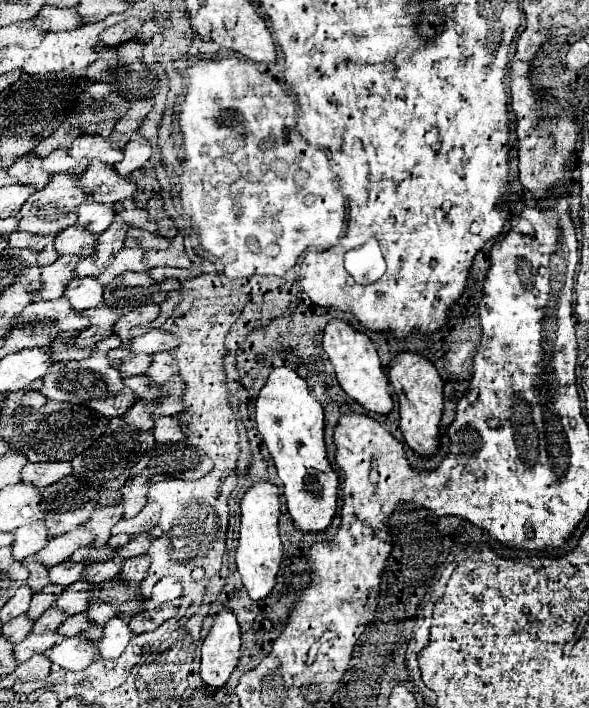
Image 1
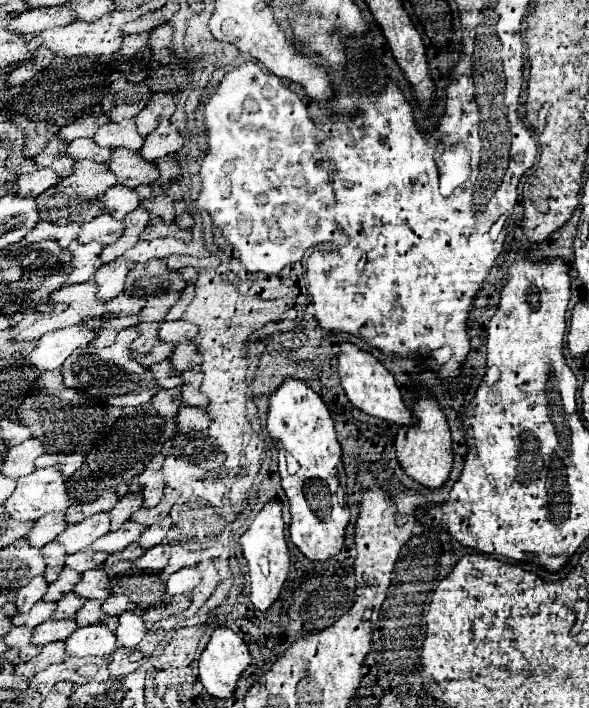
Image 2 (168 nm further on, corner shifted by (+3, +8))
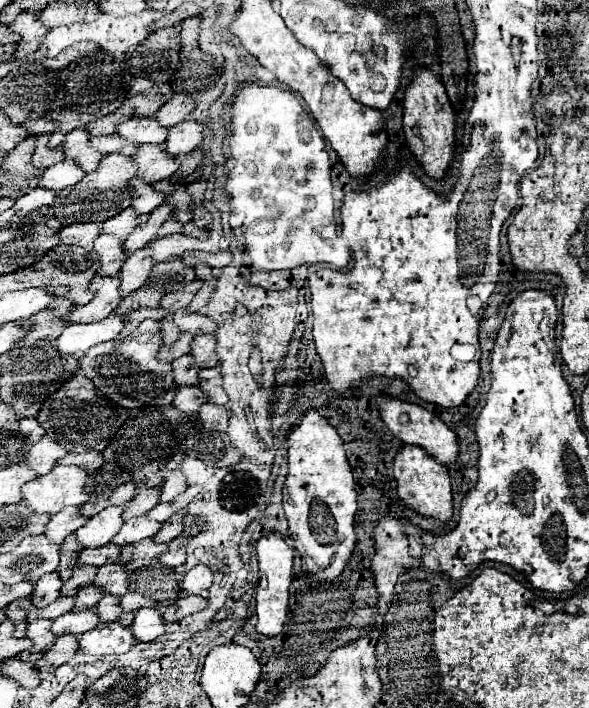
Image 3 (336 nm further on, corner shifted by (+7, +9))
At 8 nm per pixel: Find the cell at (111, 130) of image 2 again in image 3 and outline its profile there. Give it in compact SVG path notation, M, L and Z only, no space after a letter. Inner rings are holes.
M133 117L121 123L117 133L123 139L135 141L135 143L165 143L167 141L167 127L163 127L159 121L149 117Z

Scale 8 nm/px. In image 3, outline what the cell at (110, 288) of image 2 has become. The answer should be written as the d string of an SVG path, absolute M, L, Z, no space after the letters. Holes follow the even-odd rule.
M141 249L141 251L133 253L119 273L121 295L131 295L135 289L143 287L153 265L155 265L155 261L151 259L149 249Z

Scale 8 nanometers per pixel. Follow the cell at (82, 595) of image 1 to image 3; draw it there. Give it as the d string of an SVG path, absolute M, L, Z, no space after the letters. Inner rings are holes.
M121 563L103 565L97 571L95 585L101 587L105 593L121 597L121 595L125 595L129 591L129 573L125 571L125 567Z

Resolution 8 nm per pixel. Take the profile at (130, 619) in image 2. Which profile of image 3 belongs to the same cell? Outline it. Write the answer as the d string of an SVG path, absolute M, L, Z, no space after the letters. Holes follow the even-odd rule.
M139 609L135 613L135 621L131 625L131 631L133 635L139 639L139 641L155 641L157 637L161 637L163 633L167 633L167 623L163 621L159 609Z

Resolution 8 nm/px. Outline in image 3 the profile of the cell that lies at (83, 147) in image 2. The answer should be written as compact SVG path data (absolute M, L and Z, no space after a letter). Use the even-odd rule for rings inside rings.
M99 135L91 139L91 147L95 147L101 153L123 153L123 155L135 155L141 145L131 143L127 139L121 139L119 135Z

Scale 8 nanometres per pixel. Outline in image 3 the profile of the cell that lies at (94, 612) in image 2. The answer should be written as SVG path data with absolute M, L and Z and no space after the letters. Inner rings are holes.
M105 595L95 609L97 609L97 615L101 617L101 621L105 621L105 623L119 621L119 617L123 615L123 609L119 607L119 597L115 597L115 595Z

